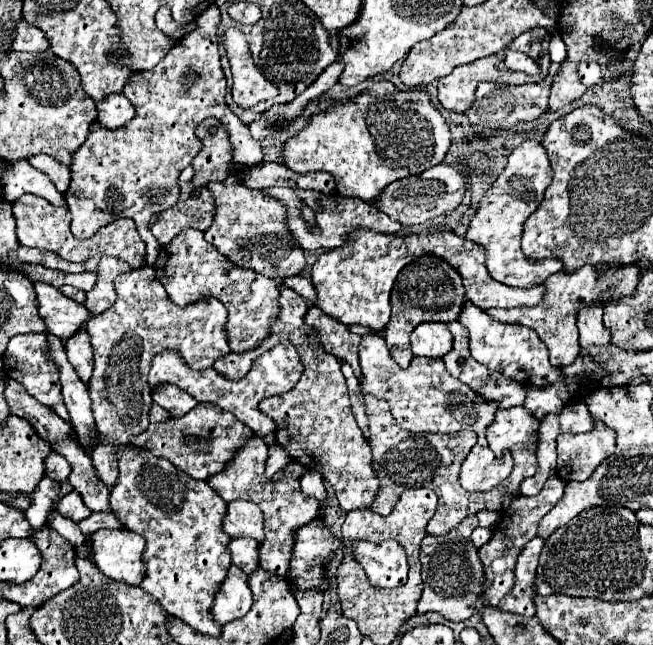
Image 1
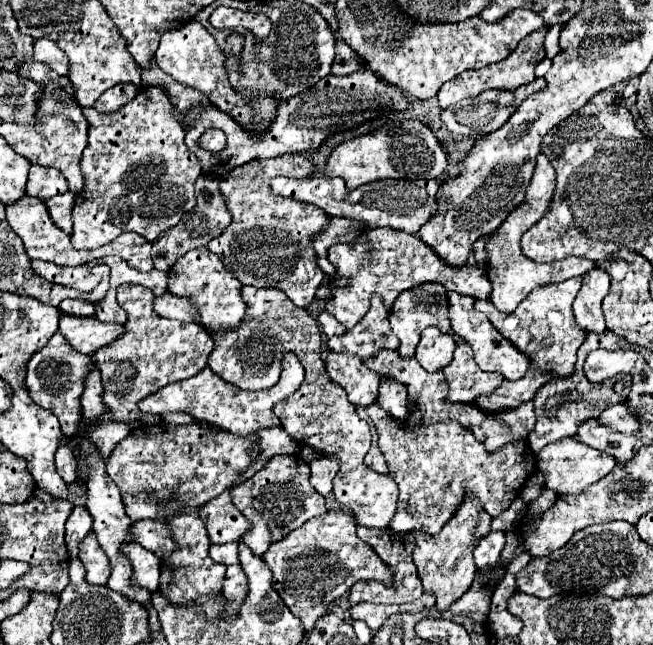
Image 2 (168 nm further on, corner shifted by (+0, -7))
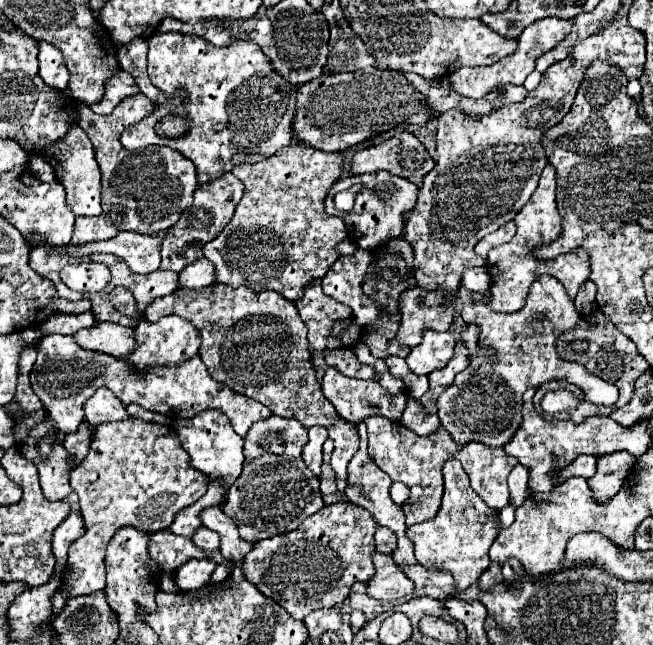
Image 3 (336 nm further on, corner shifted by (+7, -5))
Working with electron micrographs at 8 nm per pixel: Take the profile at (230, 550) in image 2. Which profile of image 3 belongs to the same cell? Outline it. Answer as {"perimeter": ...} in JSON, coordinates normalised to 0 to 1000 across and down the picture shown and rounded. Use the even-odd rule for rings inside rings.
{"perimeter":[[[300,820],[300,826],[294,829],[294,842],[300,845],[300,848],[306,848],[306,851],[319,851],[319,854],[325,854],[325,851],[334,851],[337,848],[337,833],[331,833],[331,826],[325,826],[322,820]]]}

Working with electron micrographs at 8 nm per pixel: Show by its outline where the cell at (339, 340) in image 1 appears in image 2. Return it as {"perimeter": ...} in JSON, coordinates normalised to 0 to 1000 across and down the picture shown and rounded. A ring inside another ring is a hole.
{"perimeter":[[[501,547],[498,572],[510,591],[519,591],[531,606],[531,616],[541,628],[568,628],[580,612],[580,581],[562,575],[553,557],[538,547]]]}

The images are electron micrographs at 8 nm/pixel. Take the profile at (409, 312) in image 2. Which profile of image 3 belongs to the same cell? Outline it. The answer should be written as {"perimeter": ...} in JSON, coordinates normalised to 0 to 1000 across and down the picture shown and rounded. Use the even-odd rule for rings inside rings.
{"perimeter":[[[628,445],[613,460],[613,529],[619,535],[640,535],[646,516],[655,510],[686,513],[698,485],[698,460],[683,460],[677,448],[655,451],[646,445]]]}

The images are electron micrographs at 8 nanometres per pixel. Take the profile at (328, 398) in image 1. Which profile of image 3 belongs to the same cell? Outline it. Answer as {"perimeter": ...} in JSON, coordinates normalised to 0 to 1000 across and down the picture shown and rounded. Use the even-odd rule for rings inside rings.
{"perimeter":[[[328,439],[312,448],[270,448],[270,454],[236,467],[224,479],[221,491],[233,501],[248,495],[251,485],[270,485],[306,510],[309,535],[303,550],[331,591],[377,616],[401,622],[420,643],[456,650],[469,665],[481,659],[499,662],[511,684],[508,727],[515,730],[518,761],[527,764],[533,755],[530,727],[548,696],[548,671],[515,640],[511,628],[496,616],[493,600],[484,591],[469,529],[472,510],[450,470],[417,451],[392,454],[380,445],[355,448],[349,442]],[[389,535],[404,535],[401,560],[389,550]]]}

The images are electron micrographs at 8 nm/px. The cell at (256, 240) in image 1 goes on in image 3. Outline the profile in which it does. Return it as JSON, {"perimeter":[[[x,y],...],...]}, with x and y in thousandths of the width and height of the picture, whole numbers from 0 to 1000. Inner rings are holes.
{"perimeter":[[[447,222],[398,253],[371,253],[358,259],[355,268],[377,287],[374,305],[364,312],[361,330],[343,358],[328,374],[312,380],[312,398],[328,411],[331,439],[352,445],[374,442],[386,451],[423,451],[441,467],[456,467],[466,454],[466,442],[496,429],[521,398],[515,380],[530,371],[527,340],[508,336],[496,327],[496,309],[505,290],[521,278],[524,256],[524,237],[499,237],[475,225]]]}

